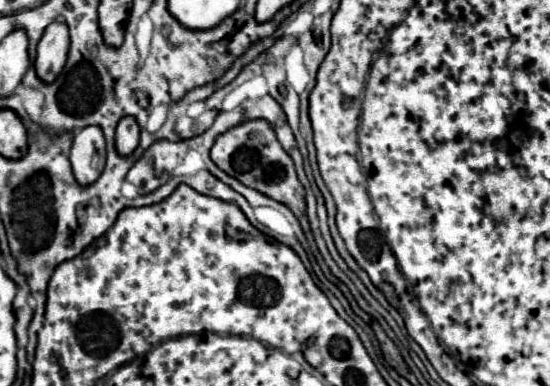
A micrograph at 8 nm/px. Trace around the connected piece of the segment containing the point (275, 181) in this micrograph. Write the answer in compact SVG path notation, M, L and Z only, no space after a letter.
M248 119L236 127L228 129L226 133L218 135L210 149L210 157L222 171L236 177L246 187L252 187L252 189L288 205L290 211L298 217L310 245L316 247L310 225L308 225L308 217L306 217L304 187L296 177L296 169L294 169L290 155L282 149L282 145L278 143L278 139L274 135L274 129L270 127L270 123L266 123L266 119Z

